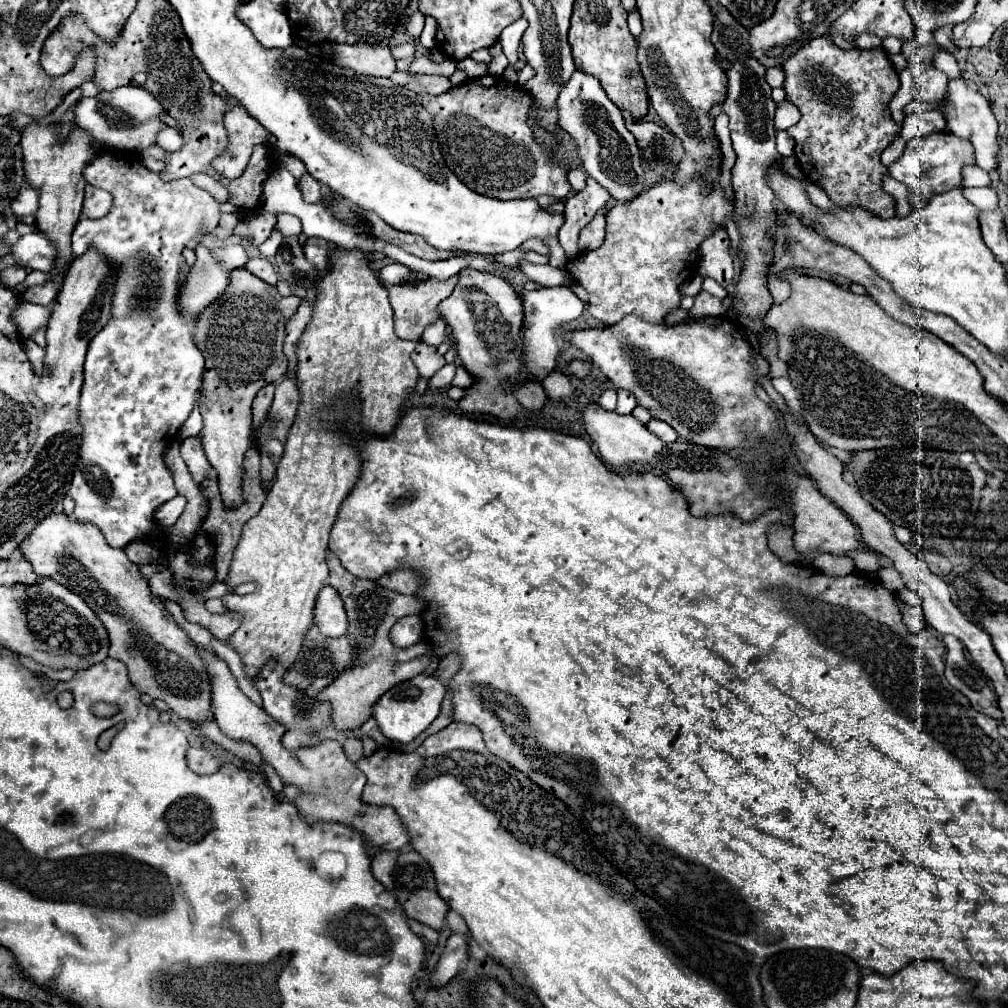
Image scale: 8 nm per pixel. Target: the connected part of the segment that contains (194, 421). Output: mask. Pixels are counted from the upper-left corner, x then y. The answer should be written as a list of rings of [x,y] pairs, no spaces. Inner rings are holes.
[[[200,401],[194,403],[194,409],[190,413],[190,417],[186,419],[186,423],[180,427],[180,439],[186,439],[186,437],[194,437],[200,433],[200,427],[202,427],[202,419],[200,419]]]

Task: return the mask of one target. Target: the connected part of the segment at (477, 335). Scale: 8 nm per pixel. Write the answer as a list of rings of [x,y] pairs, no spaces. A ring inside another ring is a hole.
[[[476,269],[460,271],[460,281],[454,293],[438,305],[442,319],[452,327],[458,357],[464,369],[474,379],[474,385],[466,389],[466,395],[458,401],[462,413],[492,415],[500,421],[512,421],[522,405],[516,399],[514,389],[528,381],[528,371],[522,361],[522,301],[518,293],[500,277]]]

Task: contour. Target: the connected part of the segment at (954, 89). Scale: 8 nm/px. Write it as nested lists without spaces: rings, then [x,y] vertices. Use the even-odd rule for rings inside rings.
[[[952,79],[948,83],[948,93],[942,101],[942,115],[946,119],[946,131],[972,141],[976,151],[976,165],[988,173],[994,173],[1000,163],[998,159],[1000,145],[998,145],[998,123],[992,115],[988,99],[980,91],[968,89],[962,79]]]

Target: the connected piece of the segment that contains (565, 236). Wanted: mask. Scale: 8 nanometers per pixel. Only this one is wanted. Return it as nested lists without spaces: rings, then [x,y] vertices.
[[[588,177],[588,185],[584,191],[576,193],[574,197],[568,197],[564,201],[564,225],[558,231],[558,239],[562,249],[566,251],[568,259],[576,257],[580,253],[578,249],[578,235],[580,231],[594,219],[594,215],[608,203],[610,195],[604,191],[594,179]]]

